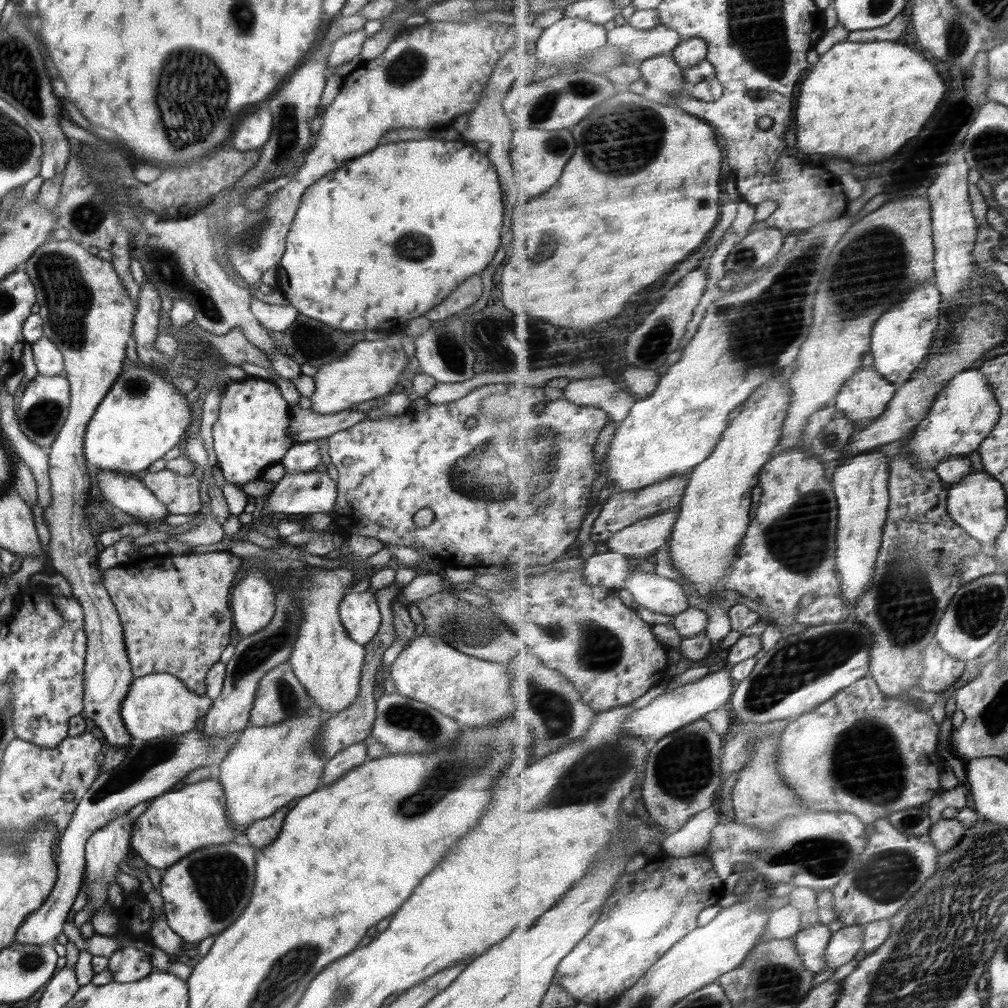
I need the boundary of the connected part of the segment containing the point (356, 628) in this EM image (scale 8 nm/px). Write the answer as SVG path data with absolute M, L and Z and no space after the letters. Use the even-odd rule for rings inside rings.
M346 592L338 605L338 616L346 628L346 634L356 644L366 646L378 633L382 623L376 592Z

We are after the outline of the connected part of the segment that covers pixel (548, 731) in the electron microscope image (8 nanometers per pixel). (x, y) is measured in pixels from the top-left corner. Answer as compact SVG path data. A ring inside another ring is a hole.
M538 655L514 656L506 663L506 675L510 678L511 695L517 697L518 712L513 713L515 721L520 724L530 724L534 728L534 758L540 761L554 752L570 746L576 740L584 738L600 711L583 701L577 685L564 676L562 672L550 668ZM526 698L529 698L529 708L526 711Z

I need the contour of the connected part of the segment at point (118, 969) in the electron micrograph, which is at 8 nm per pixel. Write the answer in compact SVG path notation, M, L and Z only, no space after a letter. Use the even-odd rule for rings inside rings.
M136 947L116 949L108 959L107 970L112 974L114 982L126 984L148 976L153 968L149 956Z

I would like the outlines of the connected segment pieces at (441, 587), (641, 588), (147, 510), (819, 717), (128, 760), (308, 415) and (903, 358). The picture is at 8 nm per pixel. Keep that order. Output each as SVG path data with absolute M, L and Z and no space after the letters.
M440 573L417 574L406 586L401 588L398 601L402 605L410 606L422 596L427 597L434 593L450 589L450 584Z
M633 562L633 565L626 589L636 598L638 604L673 618L691 608L680 582L659 576L656 572L641 571L638 562Z
M98 471L100 491L109 506L116 506L145 522L164 521L169 515L164 503L140 480L113 471Z
M868 675L865 679L859 680L852 687L845 688L843 692L838 692L833 699L822 703L820 707L816 707L801 717L791 721L789 727L782 734L782 752L778 758L782 777L786 779L786 783L794 787L794 791L798 793L798 797L810 806L812 810L836 810L836 812L854 812L863 821L872 824L880 819L886 819L912 807L920 807L922 804L931 801L936 795L941 794L940 782L942 782L942 772L940 769L944 766L944 760L938 752L940 748L940 724L928 710L918 710L912 703L905 703L898 697L892 697L883 692L881 685L872 676Z
M197 727L186 733L178 733L169 739L166 736L149 741L133 739L132 747L128 749L124 760L116 767L102 769L86 794L80 799L57 844L56 868L58 872L54 887L44 903L26 916L20 924L14 941L20 944L42 946L56 942L56 937L63 932L63 923L69 917L69 911L82 886L82 876L86 866L85 844L90 835L118 816L128 813L136 804L150 801L169 791L190 771L221 763L226 758L228 750L236 744L240 734L242 731L234 731L222 739L214 740L208 737L201 727Z
M298 404L292 405L289 407L290 423L286 433L292 445L318 441L361 422L367 418L366 412L357 409L352 412L348 409L337 414L320 415L311 412L309 408L300 408Z
M928 280L924 284L918 284L911 288L911 292L906 296L906 300L898 306L894 306L877 322L873 334L873 354L875 356L875 366L878 372L900 386L910 382L914 374L920 370L922 363L929 358L932 344L934 344L934 334L938 332L940 326L940 308L945 304L943 295L938 288L936 280Z

